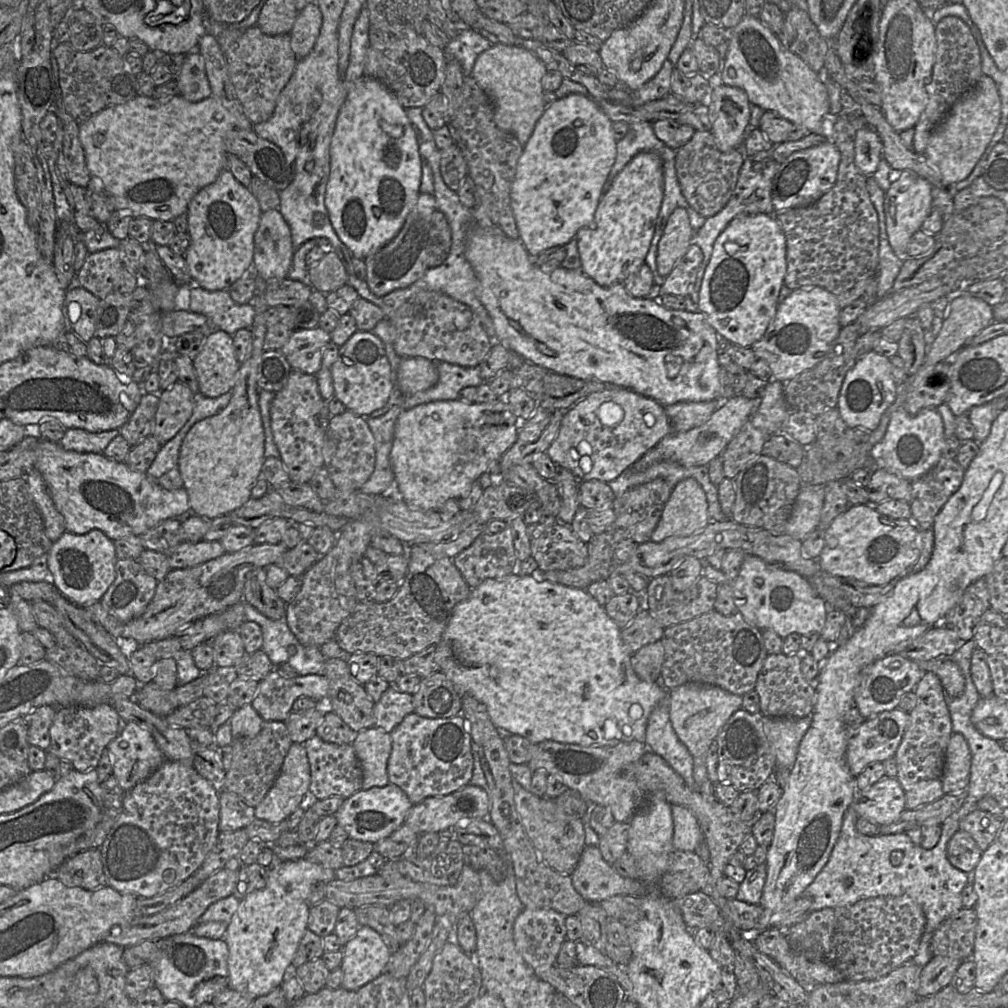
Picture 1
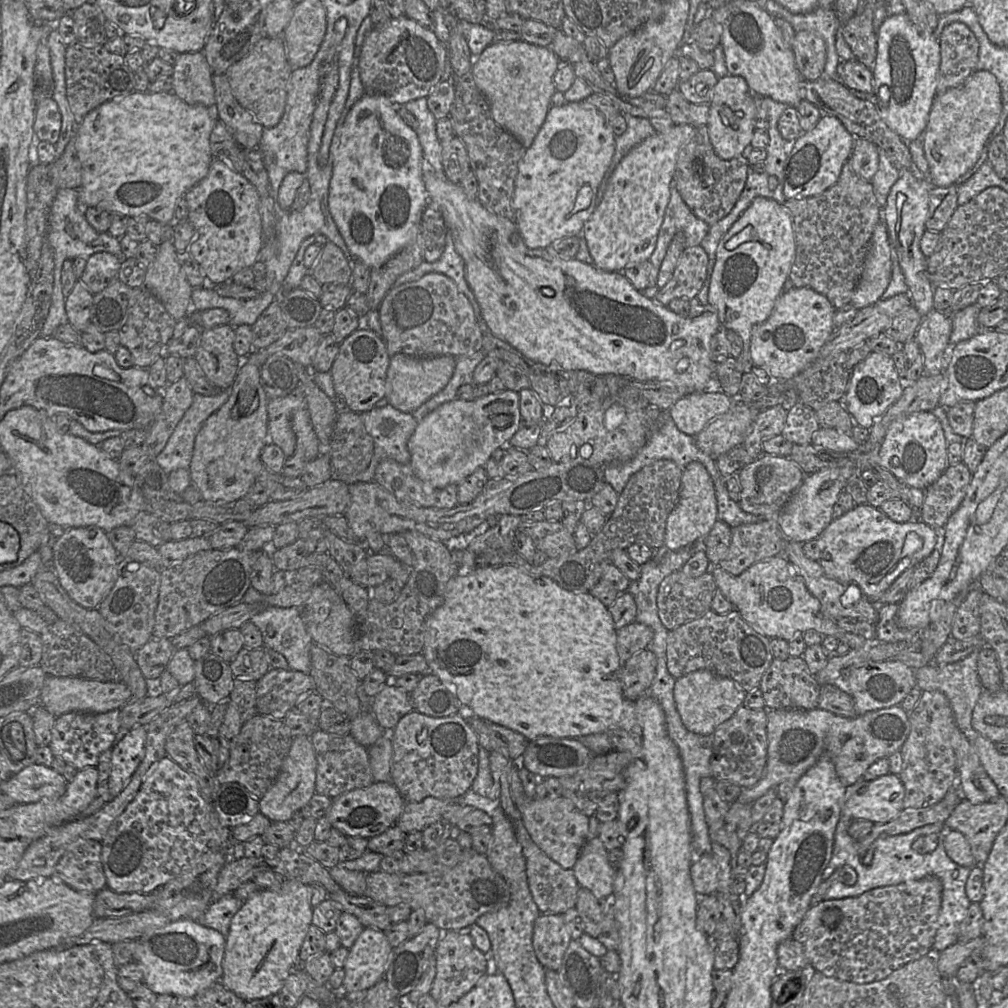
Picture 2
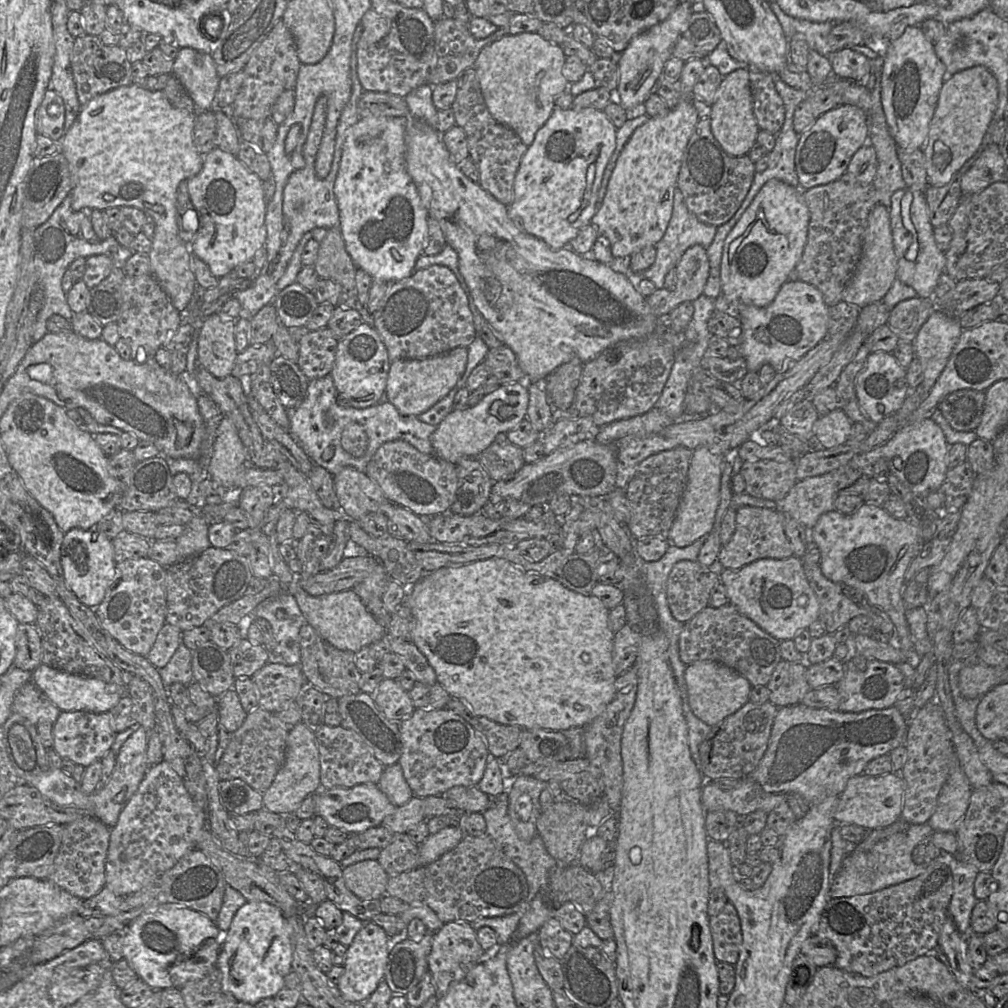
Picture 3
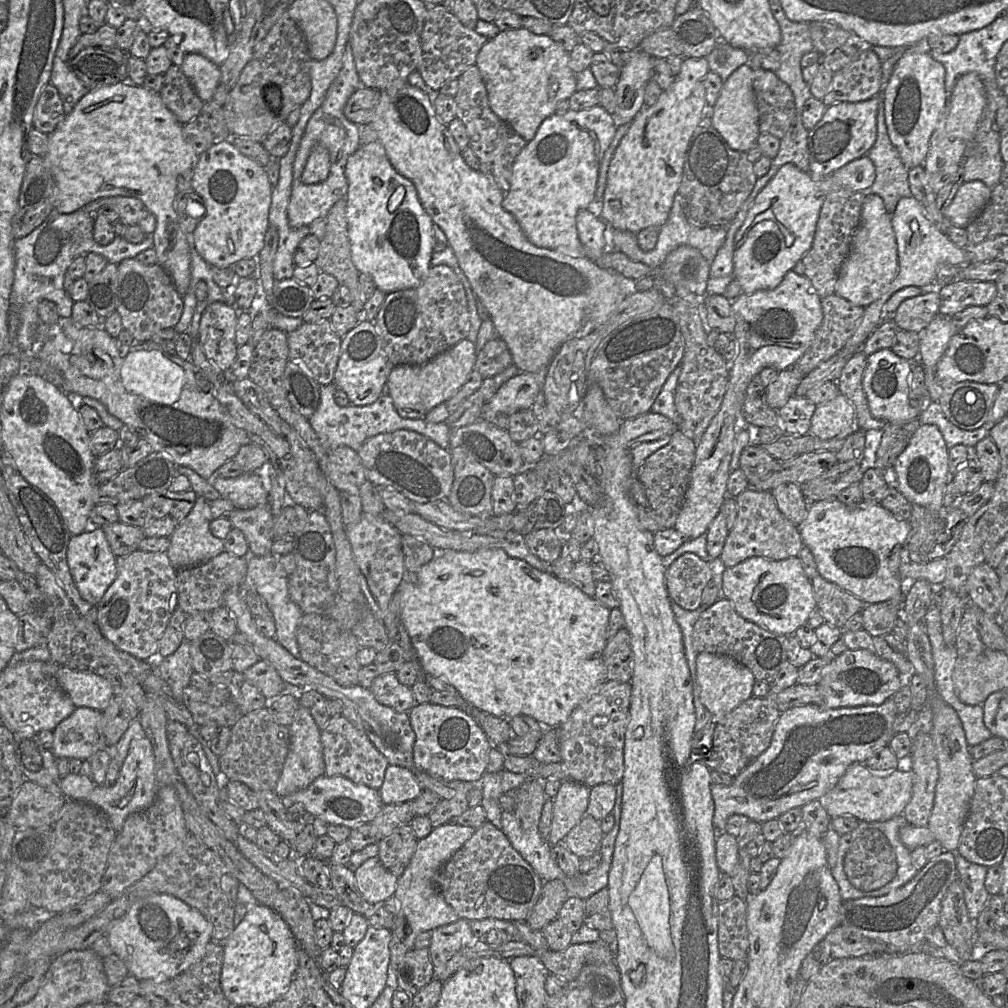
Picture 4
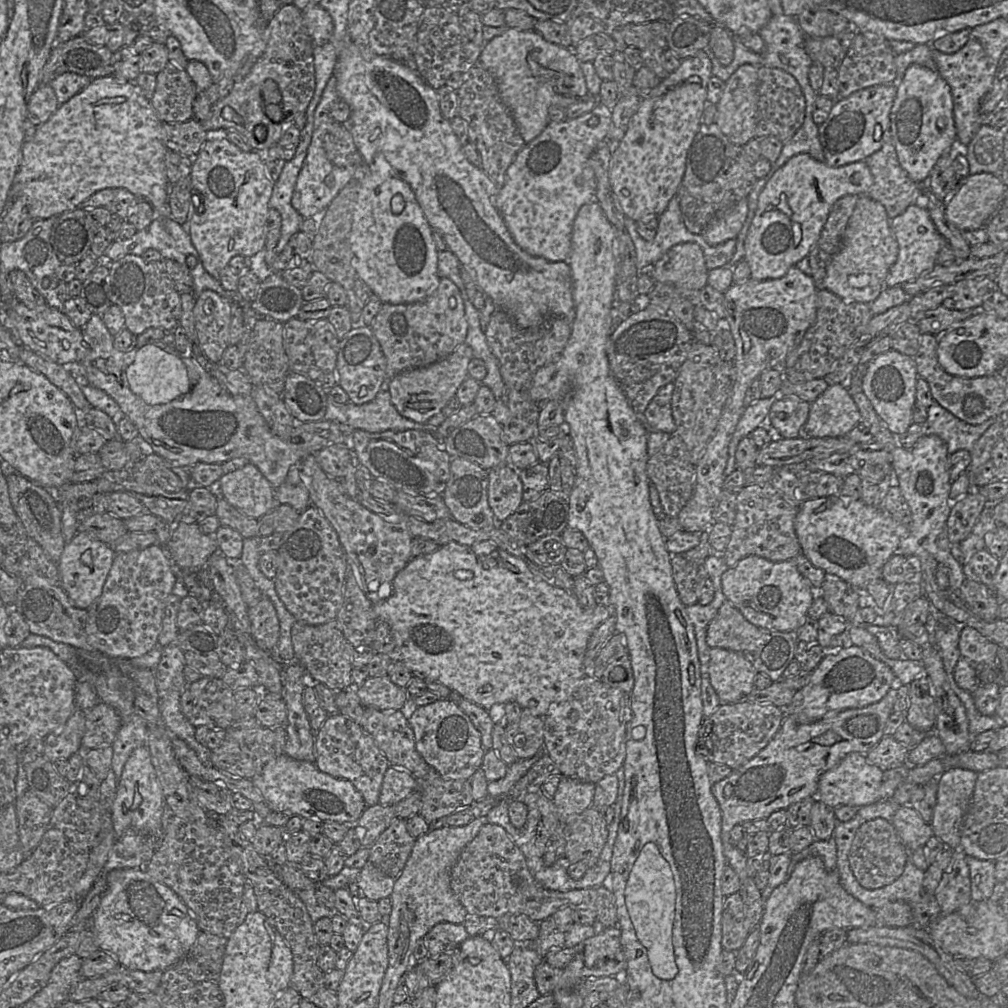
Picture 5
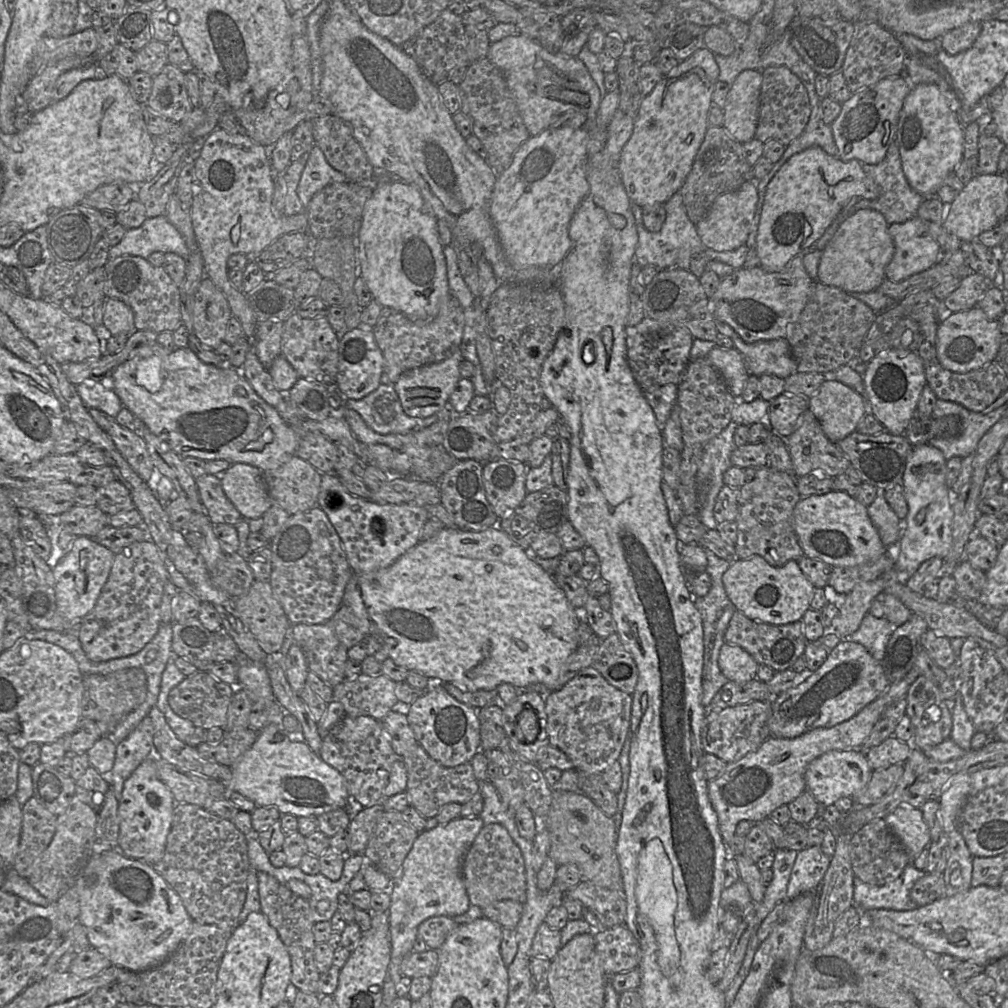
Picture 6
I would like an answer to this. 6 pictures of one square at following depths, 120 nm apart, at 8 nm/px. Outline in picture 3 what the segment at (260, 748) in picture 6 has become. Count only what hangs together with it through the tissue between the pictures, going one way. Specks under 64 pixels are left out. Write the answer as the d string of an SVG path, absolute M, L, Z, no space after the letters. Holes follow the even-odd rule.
M375 783L330 789L325 789L320 785L313 795L315 813L322 816L329 825L340 828L348 834L357 834L381 825L383 819L392 814L396 808Z

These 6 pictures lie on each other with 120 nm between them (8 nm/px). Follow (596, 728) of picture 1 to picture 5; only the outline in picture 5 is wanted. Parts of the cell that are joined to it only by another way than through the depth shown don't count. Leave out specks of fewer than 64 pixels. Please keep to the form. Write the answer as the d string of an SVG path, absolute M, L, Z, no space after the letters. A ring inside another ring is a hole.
M481 541L473 545L449 542L439 546L432 553L411 558L408 564L396 574L392 585L392 594L387 599L373 604L373 609L378 620L386 621L392 628L396 647L391 654L395 655L395 660L403 661L413 674L419 675L423 679L432 679L442 683L453 692L480 705L487 711L494 704L515 702L522 709L529 709L532 715L544 717L550 707L565 701L586 675L584 657L590 636L611 615L611 608L600 604L597 604L593 609L583 609L572 592L552 585L535 575L524 560L511 555L491 541Z

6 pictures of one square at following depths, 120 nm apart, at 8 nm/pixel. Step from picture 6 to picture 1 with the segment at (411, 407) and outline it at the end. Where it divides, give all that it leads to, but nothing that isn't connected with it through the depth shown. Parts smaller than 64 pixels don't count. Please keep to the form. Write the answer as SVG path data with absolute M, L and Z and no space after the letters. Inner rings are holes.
M422 357L402 358L397 371L397 383L404 395L427 390L437 384L436 363Z

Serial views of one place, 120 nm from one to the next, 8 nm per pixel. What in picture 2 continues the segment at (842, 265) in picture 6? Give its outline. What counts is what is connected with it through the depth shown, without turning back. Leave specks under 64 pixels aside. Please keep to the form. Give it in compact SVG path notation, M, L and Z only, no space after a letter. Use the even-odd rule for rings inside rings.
M885 219L874 228L863 271L850 303L857 309L881 299L892 274L891 249Z

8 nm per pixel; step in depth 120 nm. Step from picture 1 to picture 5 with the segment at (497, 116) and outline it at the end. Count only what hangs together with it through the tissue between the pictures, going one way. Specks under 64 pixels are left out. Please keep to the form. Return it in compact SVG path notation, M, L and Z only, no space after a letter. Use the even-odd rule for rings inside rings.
M508 28L503 34L485 42L479 62L493 76L503 103L510 110L525 144L534 140L549 123L549 108L570 105L587 98L589 94L581 64L574 51L546 41L538 32Z

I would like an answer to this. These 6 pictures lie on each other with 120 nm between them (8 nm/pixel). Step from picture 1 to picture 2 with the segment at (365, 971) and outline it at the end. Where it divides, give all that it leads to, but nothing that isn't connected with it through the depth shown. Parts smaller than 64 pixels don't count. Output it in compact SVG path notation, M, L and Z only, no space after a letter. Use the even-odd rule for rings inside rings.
M364 927L345 959L342 993L367 990L385 978L392 950L384 931Z

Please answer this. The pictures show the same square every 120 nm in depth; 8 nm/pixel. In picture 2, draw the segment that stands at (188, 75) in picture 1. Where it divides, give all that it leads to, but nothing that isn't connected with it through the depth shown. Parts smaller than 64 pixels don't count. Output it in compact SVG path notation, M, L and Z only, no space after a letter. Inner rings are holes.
M202 51L181 53L173 69L172 91L188 104L215 104L214 72Z

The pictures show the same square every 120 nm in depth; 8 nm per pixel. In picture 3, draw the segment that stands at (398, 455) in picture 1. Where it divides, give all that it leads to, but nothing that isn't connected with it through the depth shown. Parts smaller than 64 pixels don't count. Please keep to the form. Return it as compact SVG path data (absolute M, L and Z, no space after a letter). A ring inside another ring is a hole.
M525 381L502 384L485 395L475 406L462 410L453 409L436 426L431 435L434 455L456 464L461 458L476 458L488 448L499 433L508 433L526 418L529 392Z

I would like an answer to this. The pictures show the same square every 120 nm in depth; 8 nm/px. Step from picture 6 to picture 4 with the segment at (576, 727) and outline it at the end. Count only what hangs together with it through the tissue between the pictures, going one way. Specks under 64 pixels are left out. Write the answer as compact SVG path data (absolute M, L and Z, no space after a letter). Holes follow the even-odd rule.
M606 681L556 728L561 755L569 779L590 789L598 784L617 785L624 774L624 743L630 719L632 685L629 682Z

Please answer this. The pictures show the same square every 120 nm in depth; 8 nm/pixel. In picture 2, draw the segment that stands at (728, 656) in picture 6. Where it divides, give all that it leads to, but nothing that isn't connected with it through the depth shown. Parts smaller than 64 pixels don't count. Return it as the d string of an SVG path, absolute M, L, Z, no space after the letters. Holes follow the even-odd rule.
M706 669L690 672L676 680L674 700L685 728L699 735L712 735L743 704L747 692L734 680Z

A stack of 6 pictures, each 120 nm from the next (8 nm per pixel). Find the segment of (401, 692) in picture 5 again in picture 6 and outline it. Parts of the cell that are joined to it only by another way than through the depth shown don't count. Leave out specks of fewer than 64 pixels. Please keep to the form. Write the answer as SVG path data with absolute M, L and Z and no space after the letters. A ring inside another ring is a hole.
M361 673L335 686L333 700L344 706L348 716L370 716L382 721L399 701L396 687L397 683L384 674Z

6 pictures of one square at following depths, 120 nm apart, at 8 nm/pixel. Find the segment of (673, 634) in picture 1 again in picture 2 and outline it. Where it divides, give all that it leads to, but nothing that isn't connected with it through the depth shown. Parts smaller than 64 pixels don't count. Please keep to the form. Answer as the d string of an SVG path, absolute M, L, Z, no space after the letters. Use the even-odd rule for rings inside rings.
M736 608L720 615L712 609L702 617L671 631L667 637L667 669L677 680L700 669L737 682L747 693L759 688L761 679L774 656L770 638L747 623Z

